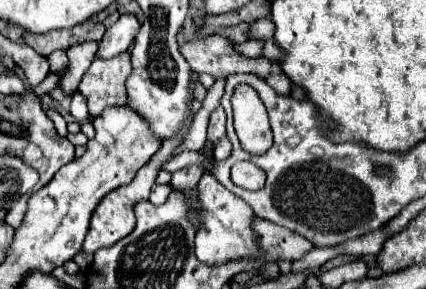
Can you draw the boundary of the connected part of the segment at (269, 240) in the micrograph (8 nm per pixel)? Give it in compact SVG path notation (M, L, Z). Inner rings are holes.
M259 217L255 219L253 227L257 233L257 239L261 241L261 249L267 261L277 261L277 257L281 255L291 261L297 261L315 247L315 245L309 245L309 239L301 237L299 233L293 233L285 227L273 225L271 221L265 221Z

